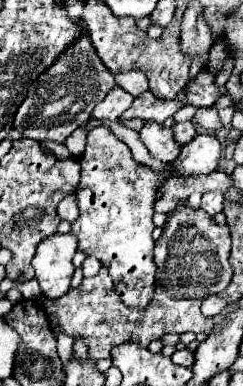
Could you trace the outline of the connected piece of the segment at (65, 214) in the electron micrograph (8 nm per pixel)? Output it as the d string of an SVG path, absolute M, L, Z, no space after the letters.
M71 193L67 199L59 203L59 217L73 223L79 217L79 207L77 207L77 193Z

